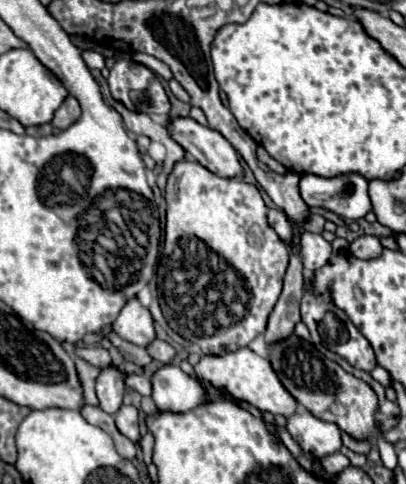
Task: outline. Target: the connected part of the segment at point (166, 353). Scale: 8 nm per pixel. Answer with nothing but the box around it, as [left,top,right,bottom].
[146,337,176,363]

